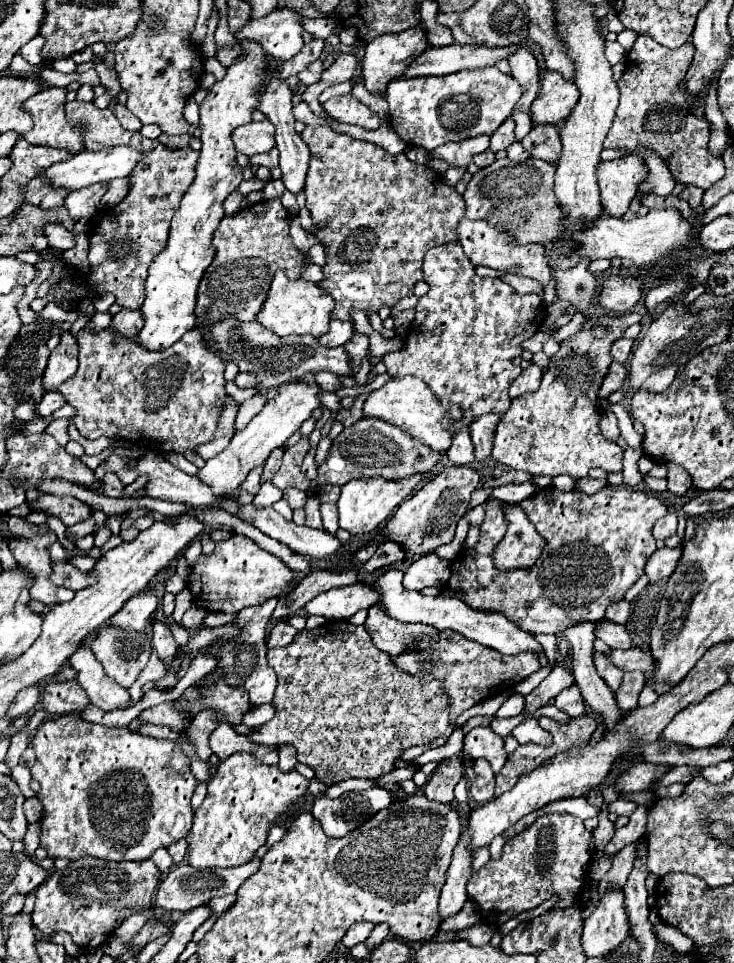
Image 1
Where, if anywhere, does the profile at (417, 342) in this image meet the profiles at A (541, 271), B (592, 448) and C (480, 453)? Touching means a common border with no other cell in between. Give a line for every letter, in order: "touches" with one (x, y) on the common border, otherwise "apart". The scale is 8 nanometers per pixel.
A: touches (465, 254)
B: touches (508, 408)
C: touches (484, 414)

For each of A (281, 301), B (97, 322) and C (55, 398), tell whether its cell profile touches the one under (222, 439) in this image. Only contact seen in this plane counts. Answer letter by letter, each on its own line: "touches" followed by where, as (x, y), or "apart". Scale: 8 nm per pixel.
A: apart
B: apart
C: apart

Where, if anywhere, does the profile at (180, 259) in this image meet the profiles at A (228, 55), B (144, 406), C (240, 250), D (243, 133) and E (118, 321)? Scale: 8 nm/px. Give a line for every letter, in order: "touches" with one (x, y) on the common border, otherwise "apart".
A: touches (237, 55)
B: touches (167, 347)
C: touches (206, 270)
D: touches (233, 131)
E: touches (143, 322)

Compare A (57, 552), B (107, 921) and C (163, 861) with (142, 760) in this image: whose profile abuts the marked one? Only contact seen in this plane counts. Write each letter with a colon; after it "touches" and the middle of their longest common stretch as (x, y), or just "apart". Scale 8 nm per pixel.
A: apart
B: touches (110, 860)
C: touches (156, 850)

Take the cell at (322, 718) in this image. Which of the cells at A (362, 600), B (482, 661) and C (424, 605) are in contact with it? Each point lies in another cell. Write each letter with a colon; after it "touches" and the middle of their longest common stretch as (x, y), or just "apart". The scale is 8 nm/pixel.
A: touches (337, 620)
B: touches (444, 693)
C: apart

